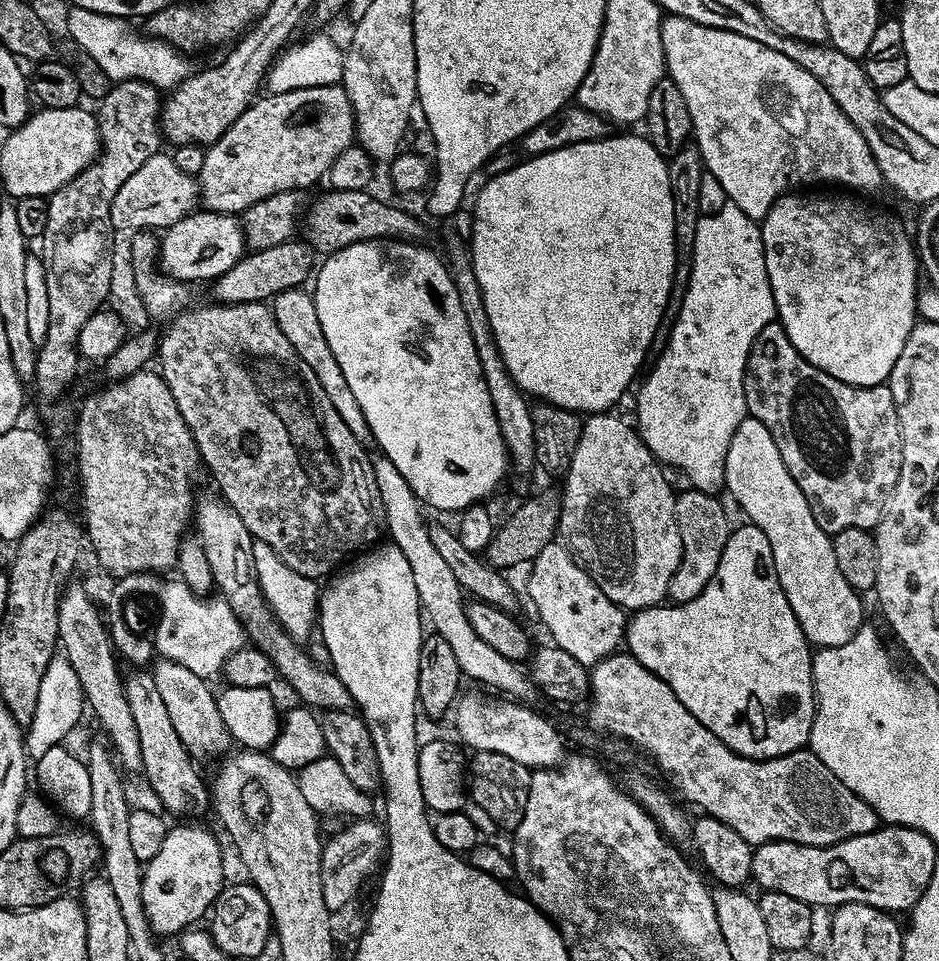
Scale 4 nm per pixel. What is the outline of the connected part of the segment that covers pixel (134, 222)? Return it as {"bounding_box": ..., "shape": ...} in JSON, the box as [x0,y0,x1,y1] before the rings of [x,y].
{"bounding_box":[110,154,197,233],"shape":[[[157,154],[142,162],[142,166],[138,166],[122,186],[118,186],[118,194],[114,194],[114,202],[110,206],[110,218],[113,229],[121,227],[134,233],[156,228],[167,230],[174,222],[189,215],[197,204],[197,181],[178,170],[171,155]]]}

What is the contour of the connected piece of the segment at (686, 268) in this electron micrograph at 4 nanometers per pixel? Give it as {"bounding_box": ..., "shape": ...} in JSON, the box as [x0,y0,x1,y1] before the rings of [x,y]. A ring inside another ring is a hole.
{"bounding_box":[645,146,706,365],"shape":[[[686,146],[674,157],[669,159],[668,173],[670,174],[671,198],[674,199],[674,224],[675,224],[675,268],[674,282],[671,284],[670,298],[667,300],[667,308],[663,311],[662,319],[654,330],[654,336],[650,340],[650,346],[646,350],[645,365],[656,364],[662,356],[663,350],[669,345],[670,334],[673,333],[674,322],[678,320],[679,311],[682,308],[682,300],[686,294],[686,286],[689,285],[690,267],[693,265],[694,235],[701,212],[698,204],[698,190],[700,180],[706,173],[704,161],[699,149]]]}

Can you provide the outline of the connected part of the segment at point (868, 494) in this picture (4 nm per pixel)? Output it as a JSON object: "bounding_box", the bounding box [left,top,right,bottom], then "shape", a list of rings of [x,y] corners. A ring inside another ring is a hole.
{"bounding_box":[744,322,904,534],"shape":[[[778,322],[762,326],[744,371],[747,415],[766,426],[784,456],[786,469],[801,487],[822,530],[835,534],[851,528],[875,529],[884,512],[888,493],[898,482],[904,459],[900,449],[900,423],[894,394],[887,383],[859,388],[818,370],[796,352],[786,330]],[[816,428],[816,444],[808,444],[808,431]]]}

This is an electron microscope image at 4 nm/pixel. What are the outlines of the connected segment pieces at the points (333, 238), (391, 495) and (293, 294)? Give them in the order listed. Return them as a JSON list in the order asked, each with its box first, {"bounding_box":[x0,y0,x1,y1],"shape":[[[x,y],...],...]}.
[{"bounding_box":[302,191,424,254],"shape":[[[371,191],[326,192],[325,196],[318,197],[309,208],[307,205],[302,216],[302,236],[314,253],[331,254],[363,240],[423,241],[424,224],[418,217],[411,216],[404,208],[383,204],[378,197],[371,196]]]},{"bounding_box":[372,456,538,705],"shape":[[[378,456],[373,459],[372,470],[375,474],[375,482],[378,492],[382,497],[385,513],[385,527],[391,543],[402,550],[406,562],[410,562],[410,570],[414,574],[414,590],[418,590],[420,607],[432,619],[435,635],[446,638],[454,650],[454,658],[458,658],[458,666],[465,677],[477,680],[488,688],[493,688],[493,693],[503,694],[516,702],[525,705],[535,705],[538,689],[535,682],[520,667],[515,660],[508,660],[498,650],[486,646],[478,634],[474,634],[474,626],[468,621],[468,609],[466,607],[466,596],[462,591],[458,579],[454,578],[453,571],[446,566],[444,558],[438,554],[436,547],[430,542],[427,533],[427,523],[422,520],[420,508],[421,501],[417,499],[409,483],[398,473],[397,467],[389,459]]]},{"bounding_box":[270,287,373,445],"shape":[[[296,287],[273,296],[270,300],[272,317],[276,319],[278,330],[286,334],[286,342],[294,346],[298,358],[302,358],[302,362],[306,362],[306,366],[314,370],[318,382],[322,382],[322,390],[326,390],[326,398],[334,402],[334,410],[342,414],[342,422],[350,426],[350,434],[354,434],[354,438],[358,438],[360,444],[371,445],[373,443],[372,431],[362,414],[362,406],[358,406],[358,398],[354,398],[353,392],[350,391],[350,386],[345,376],[342,375],[338,361],[335,360],[334,353],[330,350],[330,342],[326,342],[326,334],[322,334],[322,322],[318,322],[318,310],[313,293],[304,291],[303,287]]]}]

